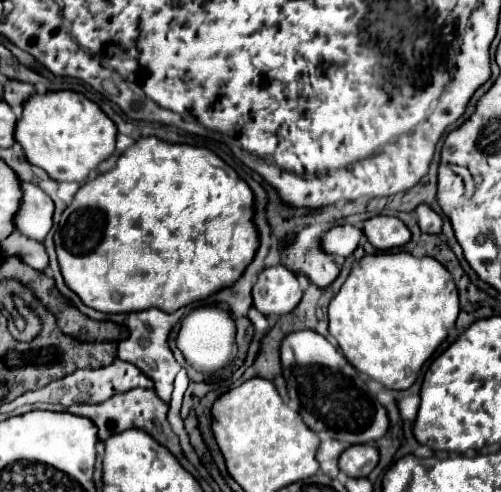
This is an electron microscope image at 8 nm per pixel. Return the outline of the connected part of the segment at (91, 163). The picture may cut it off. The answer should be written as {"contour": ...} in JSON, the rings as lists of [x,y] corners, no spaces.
{"contour":[[[46,91],[34,93],[24,103],[20,121],[16,123],[16,141],[22,145],[30,165],[48,173],[50,179],[84,181],[92,169],[114,153],[116,125],[102,113],[102,109],[76,91]]]}

